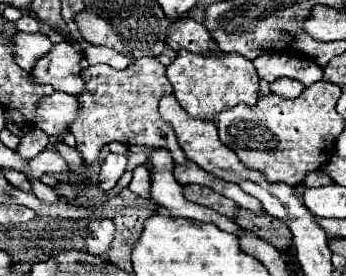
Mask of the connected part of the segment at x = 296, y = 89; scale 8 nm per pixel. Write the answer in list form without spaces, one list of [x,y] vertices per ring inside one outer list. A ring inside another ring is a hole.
[[[280,77],[274,83],[270,83],[270,91],[284,97],[284,99],[296,99],[304,91],[304,85],[300,81],[296,81],[296,79]]]

